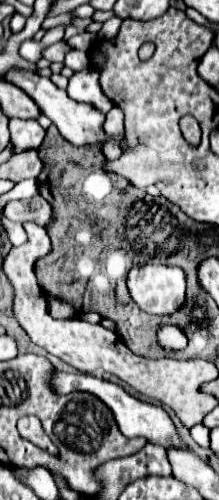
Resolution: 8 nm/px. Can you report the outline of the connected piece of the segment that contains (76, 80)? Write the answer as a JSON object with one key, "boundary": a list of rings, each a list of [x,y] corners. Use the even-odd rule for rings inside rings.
{"boundary":[[[86,68],[86,70],[76,72],[70,78],[68,94],[70,94],[70,98],[80,100],[80,102],[92,102],[92,106],[96,106],[100,112],[106,114],[114,104],[102,92],[102,88],[98,84],[98,76],[100,74],[94,68]]]}

